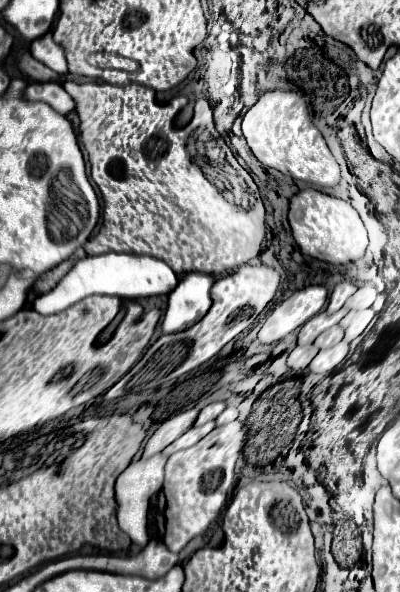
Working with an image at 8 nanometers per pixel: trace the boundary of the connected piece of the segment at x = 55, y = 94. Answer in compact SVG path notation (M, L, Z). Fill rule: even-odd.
M30 83L24 93L26 93L26 99L44 101L62 115L74 109L74 99L58 83Z

